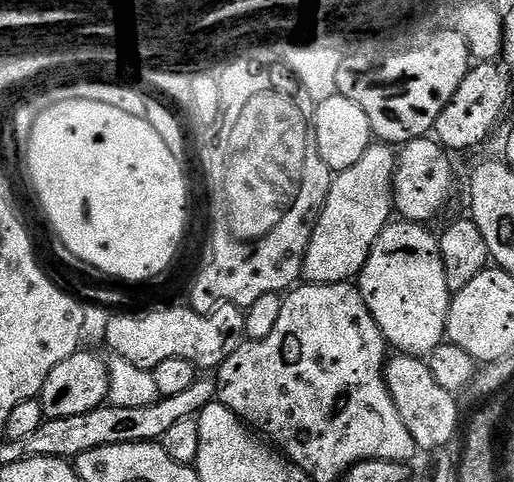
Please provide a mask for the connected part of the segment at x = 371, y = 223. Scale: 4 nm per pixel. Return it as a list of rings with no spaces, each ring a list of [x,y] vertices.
[[[381,141],[371,142],[370,148],[352,165],[352,169],[337,172],[330,180],[330,192],[322,212],[314,221],[308,249],[302,266],[306,283],[349,283],[368,261],[368,253],[392,219],[392,188],[394,170],[398,164],[395,148]]]

